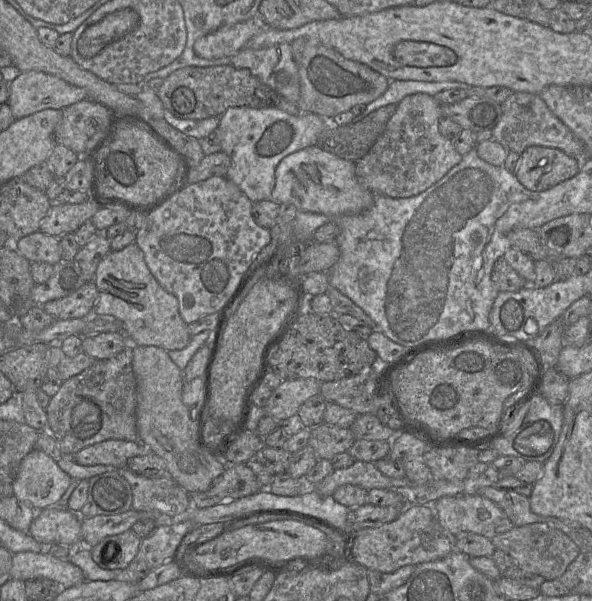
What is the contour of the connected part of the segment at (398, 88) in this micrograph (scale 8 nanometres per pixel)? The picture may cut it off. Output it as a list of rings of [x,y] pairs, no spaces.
[[[390,80],[387,90],[378,98],[366,104],[363,115],[389,104],[398,104],[404,97],[416,93],[425,93],[435,97],[447,89],[470,90],[471,86],[456,81],[426,82],[414,80]]]

